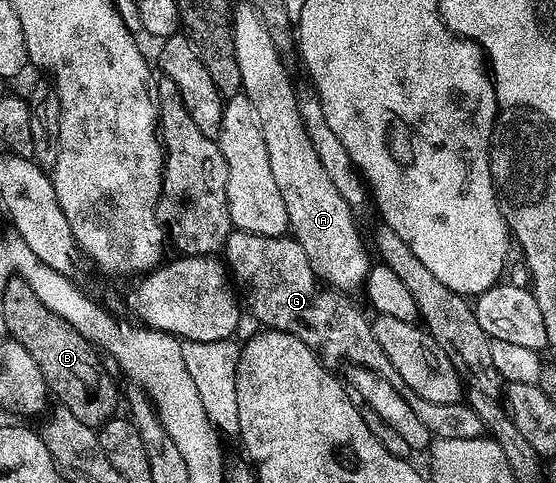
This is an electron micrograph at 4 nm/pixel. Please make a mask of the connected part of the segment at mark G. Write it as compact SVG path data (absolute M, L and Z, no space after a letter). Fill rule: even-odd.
M231 230L226 238L224 262L249 314L255 315L263 328L300 337L300 341L323 360L347 359L347 364L372 369L412 405L416 417L428 425L434 439L476 439L483 434L482 418L470 408L469 402L440 405L436 401L424 401L420 393L406 384L404 377L396 373L392 361L388 361L384 349L380 349L371 320L362 316L361 309L350 300L353 298L349 294L323 282L308 261L308 253L304 253L294 238L286 235L264 237L260 233Z

